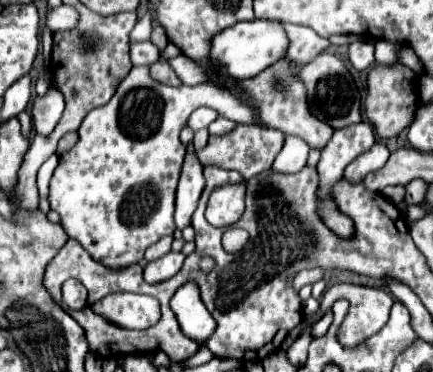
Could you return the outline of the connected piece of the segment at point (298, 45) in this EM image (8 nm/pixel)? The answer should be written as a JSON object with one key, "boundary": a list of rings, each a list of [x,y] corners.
{"boundary":[[[282,23],[286,35],[288,35],[288,59],[296,65],[306,65],[310,63],[316,55],[320,55],[330,43],[328,39],[318,37],[310,27],[302,25],[292,25],[292,23]]]}

